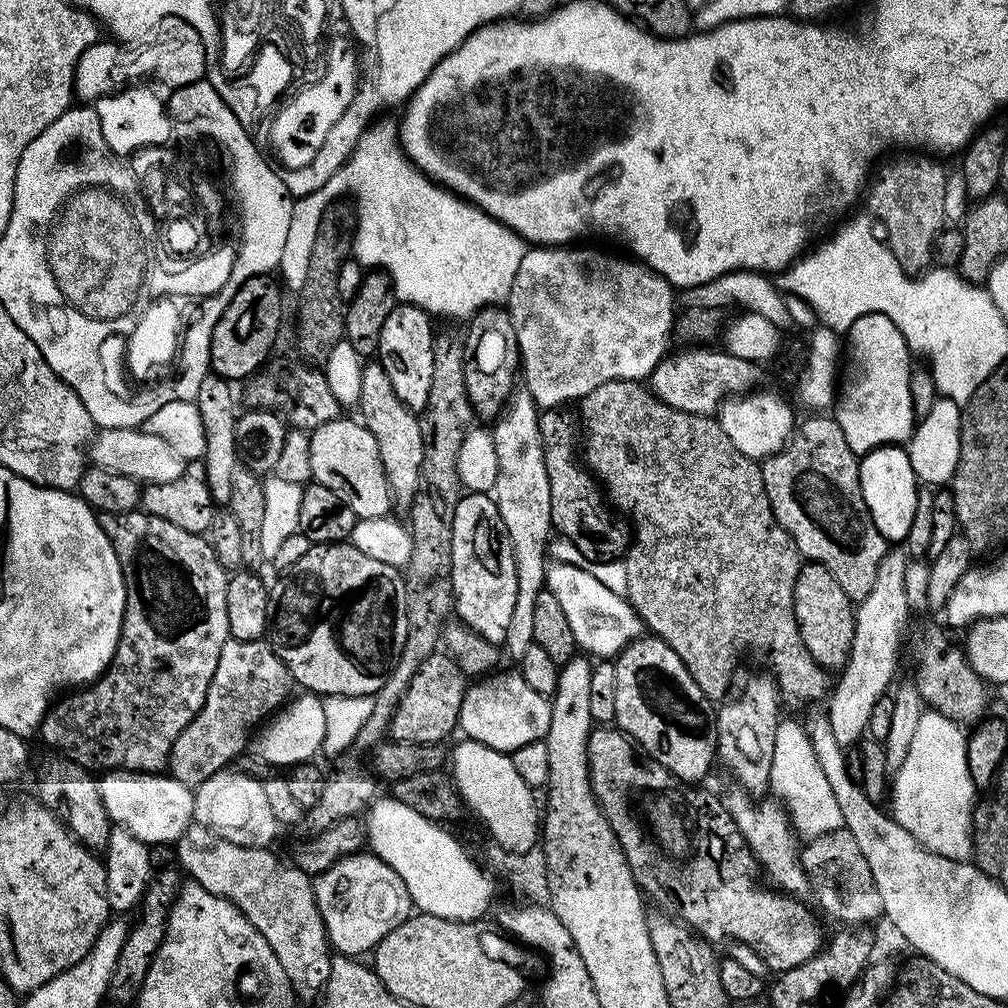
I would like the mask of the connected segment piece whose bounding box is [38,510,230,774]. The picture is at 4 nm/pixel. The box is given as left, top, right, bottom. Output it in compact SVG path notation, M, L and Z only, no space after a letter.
M137 510L135 512L123 512L122 514L101 512L98 519L105 534L112 539L112 545L124 575L124 588L128 592L124 603L120 641L116 647L114 658L108 664L108 669L98 679L93 680L83 690L76 690L68 694L73 694L73 696L65 695L60 698L65 698L65 700L57 699L49 707L43 722L40 724L38 736L39 739L44 739L52 747L49 749L53 753L70 758L74 762L78 762L78 766L87 768L96 774L114 771L163 773L168 767L168 755L178 738L178 734L182 734L182 730L186 730L186 726L190 726L190 722L196 717L198 710L202 710L202 706L206 702L206 690L210 690L214 670L218 670L218 658L222 654L222 646L226 646L226 642L230 638L226 606L227 584L230 576L218 562L211 543L203 535L187 532L178 526L172 526L170 522L166 522L166 518L154 518L148 512Z

